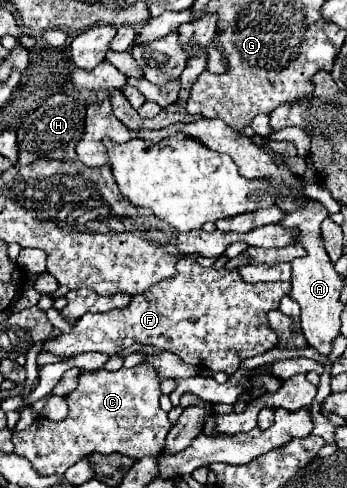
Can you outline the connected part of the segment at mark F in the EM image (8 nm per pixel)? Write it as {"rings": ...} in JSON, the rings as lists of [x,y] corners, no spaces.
{"rings":[[[182,256],[176,262],[174,276],[132,296],[128,306],[104,314],[84,314],[70,334],[48,340],[44,350],[58,356],[76,356],[80,352],[104,352],[112,356],[132,344],[146,344],[172,352],[186,364],[232,376],[244,360],[276,348],[278,336],[268,326],[266,316],[270,310],[278,310],[280,300],[290,294],[292,284],[250,284],[242,280],[236,268],[216,270],[198,266],[198,256]]]}

